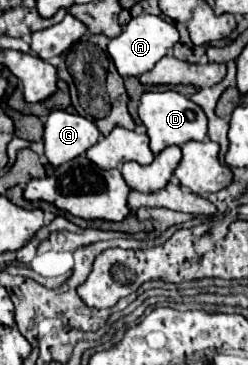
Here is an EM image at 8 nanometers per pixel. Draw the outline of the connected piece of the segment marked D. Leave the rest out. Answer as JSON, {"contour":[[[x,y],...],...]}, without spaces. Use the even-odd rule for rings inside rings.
{"contour":[[[149,91],[141,95],[139,119],[147,127],[151,151],[157,155],[169,145],[185,145],[187,141],[203,141],[207,137],[207,117],[199,105],[175,91]]]}

